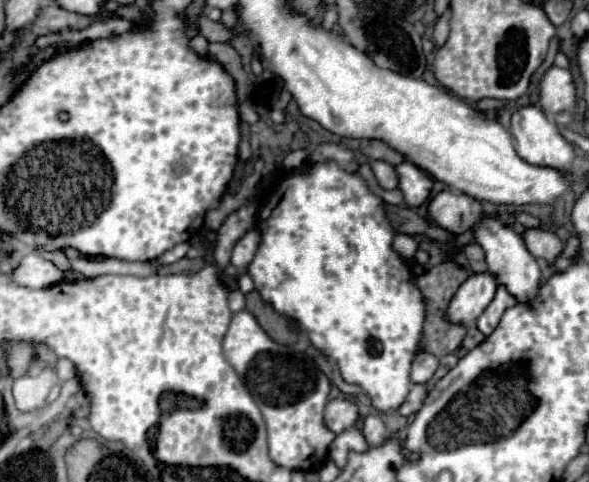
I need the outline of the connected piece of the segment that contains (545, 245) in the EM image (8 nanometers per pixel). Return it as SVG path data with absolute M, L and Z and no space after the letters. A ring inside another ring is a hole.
M527 227L521 237L533 257L543 257L549 263L555 263L555 259L563 249L563 243L559 241L559 237L553 231L547 231L541 227Z

